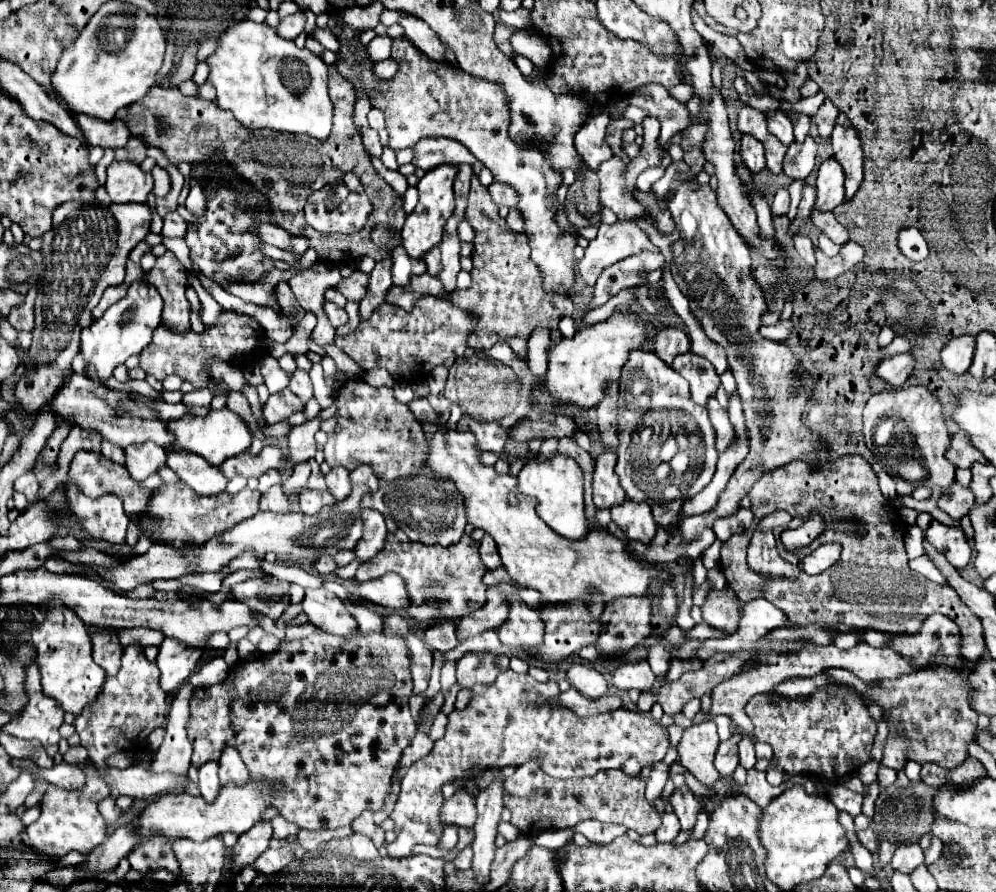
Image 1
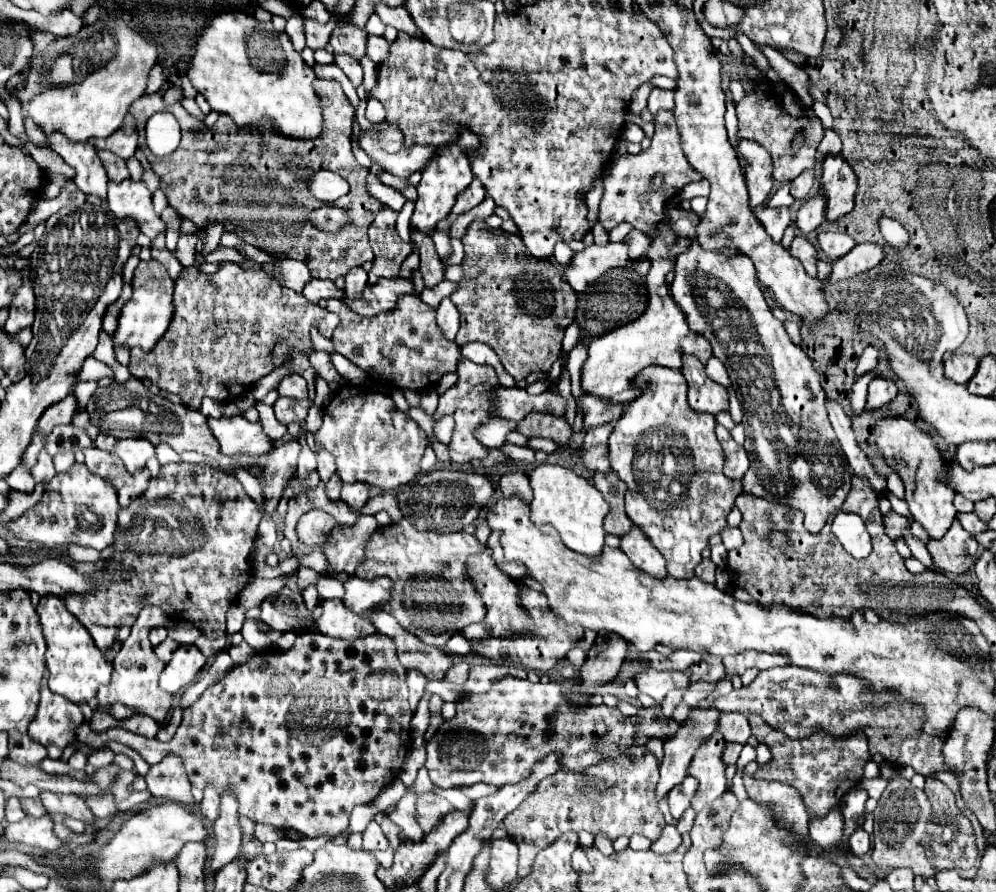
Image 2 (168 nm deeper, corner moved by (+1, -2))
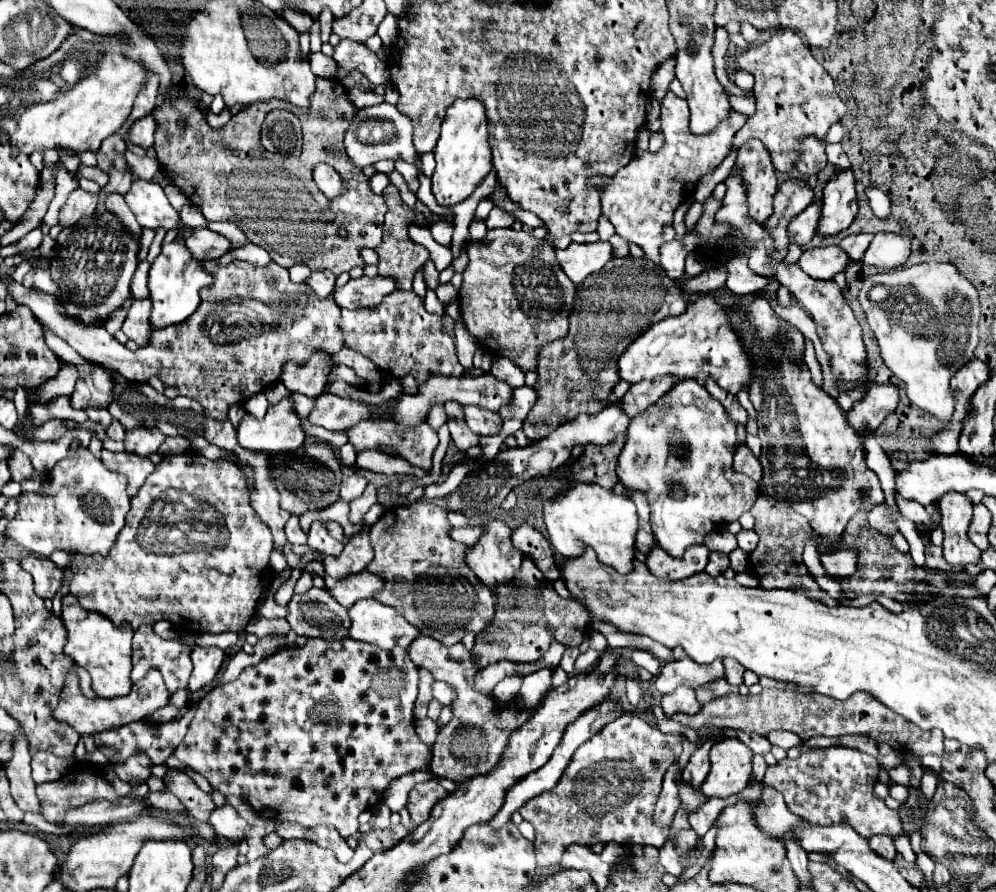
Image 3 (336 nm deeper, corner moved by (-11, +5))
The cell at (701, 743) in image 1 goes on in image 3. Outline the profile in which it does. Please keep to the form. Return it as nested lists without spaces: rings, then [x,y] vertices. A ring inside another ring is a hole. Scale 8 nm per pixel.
[[[724,738],[710,750],[710,774],[700,790],[712,798],[740,794],[752,780],[752,750],[738,738]]]

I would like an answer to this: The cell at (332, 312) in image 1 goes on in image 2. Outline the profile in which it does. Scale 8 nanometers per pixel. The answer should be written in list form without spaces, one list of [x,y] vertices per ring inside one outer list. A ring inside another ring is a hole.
[[[224,263],[222,269],[218,269],[214,275],[204,275],[204,273],[200,273],[196,267],[184,267],[184,271],[180,273],[180,277],[178,277],[178,281],[176,281],[176,289],[174,289],[174,315],[172,315],[168,333],[164,333],[164,337],[156,343],[156,347],[154,347],[150,353],[144,353],[144,351],[138,349],[138,347],[132,349],[132,357],[130,357],[128,369],[130,369],[130,373],[132,373],[136,379],[150,379],[150,381],[152,381],[154,385],[158,385],[160,389],[166,389],[166,391],[170,391],[170,393],[180,395],[180,397],[182,397],[182,403],[184,403],[186,407],[190,407],[190,409],[200,409],[200,401],[202,401],[202,397],[206,397],[206,395],[212,397],[212,399],[218,399],[218,401],[232,401],[232,399],[240,397],[240,395],[242,395],[244,391],[248,391],[260,377],[264,377],[264,375],[268,375],[272,369],[280,367],[280,365],[284,363],[284,359],[288,357],[290,349],[296,347],[296,349],[300,349],[302,353],[310,353],[310,351],[312,351],[312,343],[310,343],[310,327],[312,327],[312,325],[316,325],[316,327],[320,329],[320,333],[330,339],[330,337],[332,337],[332,331],[334,331],[334,327],[338,327],[338,323],[340,323],[338,315],[330,313],[328,309],[324,309],[324,307],[320,307],[320,305],[308,303],[308,299],[306,299],[302,293],[294,293],[294,291],[290,291],[290,289],[278,285],[278,281],[272,279],[264,269],[246,271],[246,269],[242,269],[242,267],[234,265],[234,263]]]

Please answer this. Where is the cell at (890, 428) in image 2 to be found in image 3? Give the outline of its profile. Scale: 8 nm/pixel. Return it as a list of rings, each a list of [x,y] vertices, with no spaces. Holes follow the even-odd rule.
[[[948,492],[936,500],[936,508],[942,514],[940,526],[946,534],[942,550],[948,564],[968,564],[980,562],[980,550],[968,538],[968,526],[972,522],[972,502],[968,496],[958,492]]]

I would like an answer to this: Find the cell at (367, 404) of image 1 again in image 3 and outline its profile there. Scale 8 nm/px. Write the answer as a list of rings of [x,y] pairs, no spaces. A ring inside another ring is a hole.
[[[370,418],[370,420],[362,420],[354,428],[350,428],[348,436],[350,436],[350,444],[354,444],[358,452],[364,448],[396,446],[400,450],[400,456],[404,460],[408,460],[414,468],[422,468],[424,472],[432,470],[432,452],[438,446],[438,436],[436,436],[436,430],[432,430],[426,422],[410,428],[410,426],[400,426],[398,422],[394,422],[390,418]]]

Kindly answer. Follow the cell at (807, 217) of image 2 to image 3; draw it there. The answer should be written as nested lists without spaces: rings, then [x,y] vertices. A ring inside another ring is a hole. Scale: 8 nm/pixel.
[[[812,204],[796,218],[792,218],[792,222],[788,224],[790,244],[798,244],[798,246],[808,244],[816,234],[818,220],[820,220],[820,204]]]

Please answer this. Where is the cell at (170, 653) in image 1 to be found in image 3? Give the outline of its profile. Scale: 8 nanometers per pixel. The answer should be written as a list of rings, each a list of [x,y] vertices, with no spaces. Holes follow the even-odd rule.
[[[194,648],[192,650],[192,662],[194,662],[194,670],[192,670],[192,676],[190,676],[190,692],[196,692],[200,688],[204,688],[206,684],[210,684],[222,662],[224,662],[224,650],[220,648]]]

